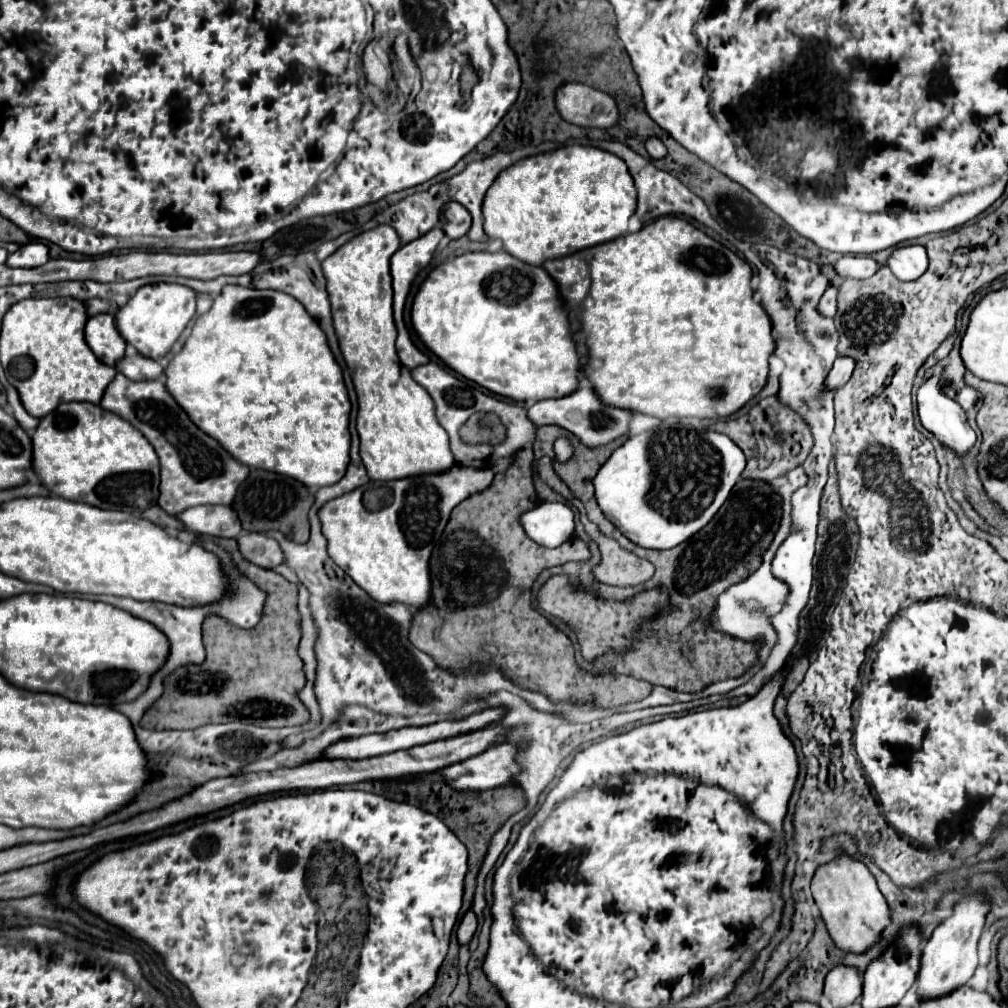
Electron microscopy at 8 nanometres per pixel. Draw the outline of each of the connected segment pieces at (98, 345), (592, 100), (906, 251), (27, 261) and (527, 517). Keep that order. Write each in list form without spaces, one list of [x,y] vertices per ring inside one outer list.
[[[96,314],[90,316],[86,320],[84,326],[84,334],[86,334],[86,342],[90,346],[90,350],[98,356],[98,360],[102,360],[104,364],[116,366],[116,362],[124,356],[124,348],[126,342],[120,336],[120,332],[116,330],[114,318],[110,314]]]
[[[580,82],[562,84],[556,90],[556,110],[566,122],[578,126],[610,128],[610,124],[618,120],[614,98]]]
[[[902,246],[896,248],[888,258],[888,268],[898,280],[916,280],[928,268],[928,256],[924,246]]]
[[[30,242],[10,254],[6,264],[10,264],[10,268],[36,268],[38,264],[46,264],[46,260],[48,248],[42,242]]]
[[[542,502],[520,518],[526,534],[540,546],[558,548],[572,538],[574,512],[562,502]]]

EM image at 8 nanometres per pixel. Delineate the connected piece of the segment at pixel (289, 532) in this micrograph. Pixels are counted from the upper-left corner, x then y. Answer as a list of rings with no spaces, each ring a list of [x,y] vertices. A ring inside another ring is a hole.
[[[252,470],[248,478],[240,484],[232,508],[236,510],[242,522],[242,530],[246,532],[278,530],[292,542],[306,542],[310,536],[308,510],[312,502],[314,502],[314,496],[300,482],[274,472]]]

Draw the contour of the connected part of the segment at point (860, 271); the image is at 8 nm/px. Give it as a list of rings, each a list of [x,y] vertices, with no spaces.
[[[842,256],[838,262],[834,262],[834,270],[842,278],[868,278],[878,268],[880,264],[866,256]]]

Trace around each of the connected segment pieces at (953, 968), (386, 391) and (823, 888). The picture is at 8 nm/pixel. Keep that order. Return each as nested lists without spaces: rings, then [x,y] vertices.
[[[984,892],[968,894],[960,902],[956,902],[952,914],[936,926],[922,952],[922,966],[918,972],[918,998],[924,1000],[946,996],[948,992],[952,992],[952,988],[958,988],[970,980],[970,976],[978,966],[976,942],[980,938],[988,912],[990,900]]]
[[[380,224],[372,230],[360,232],[322,262],[322,272],[326,278],[328,298],[332,306],[334,332],[338,336],[346,366],[352,374],[352,382],[356,382],[358,394],[356,430],[360,436],[360,458],[372,480],[396,480],[400,476],[416,476],[422,472],[442,472],[442,468],[454,466],[454,458],[448,446],[448,434],[436,420],[430,394],[418,382],[412,380],[410,370],[400,364],[394,348],[396,328],[392,320],[390,256],[400,246],[402,242],[394,228],[388,224]]]
[[[840,854],[838,858],[820,864],[812,876],[812,896],[820,910],[820,916],[828,928],[830,938],[838,948],[846,952],[864,952],[874,944],[888,924],[890,908],[880,894],[870,870],[856,858]]]

